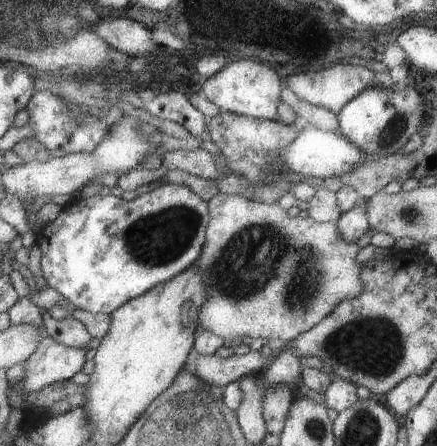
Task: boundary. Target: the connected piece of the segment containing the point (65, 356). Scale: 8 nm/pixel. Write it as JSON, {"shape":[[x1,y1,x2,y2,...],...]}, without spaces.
{"shape":[[44,335,35,352,25,359,24,376,20,383,27,392,37,393,41,387,55,381,70,380,82,369,87,351,86,346,78,349,66,347]]}

